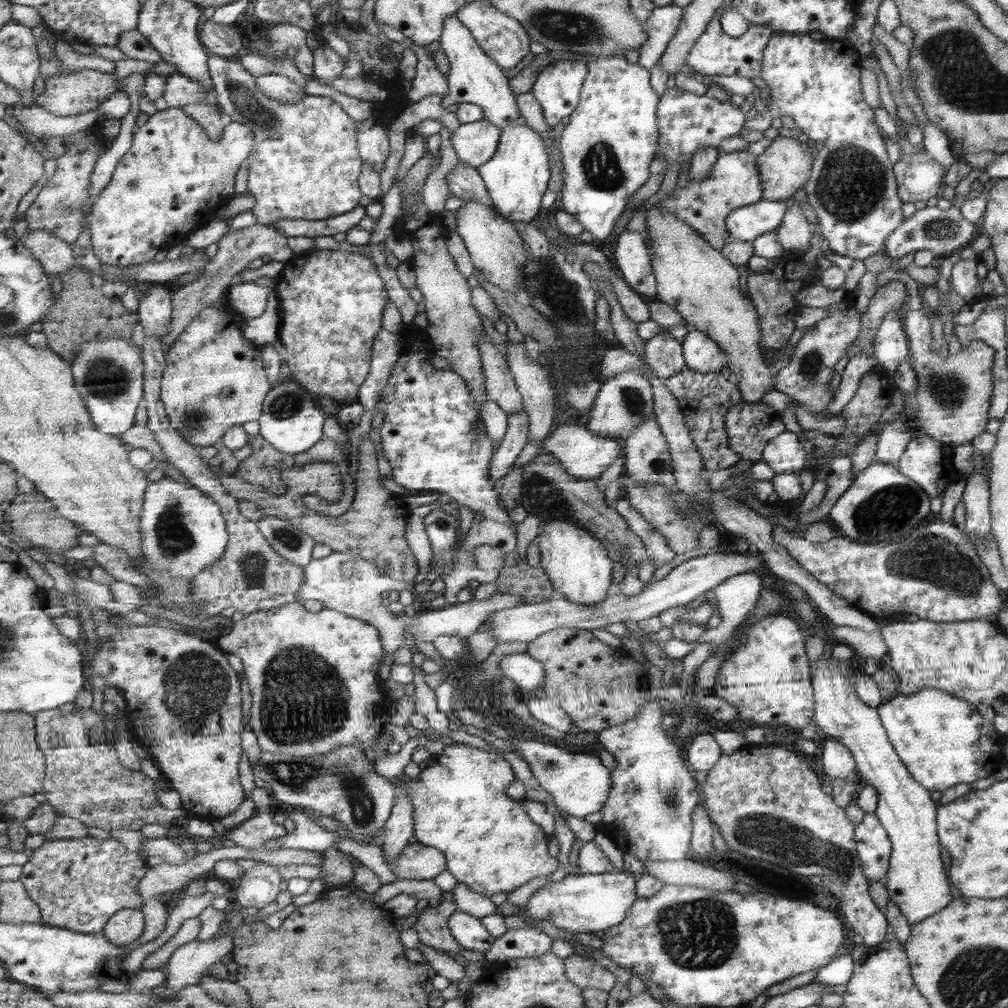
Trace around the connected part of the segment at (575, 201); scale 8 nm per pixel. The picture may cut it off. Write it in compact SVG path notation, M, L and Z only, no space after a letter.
M623 54L590 59L589 69L579 106L570 114L570 123L560 135L564 166L561 209L577 217L585 230L593 234L595 243L600 243L613 232L635 190L645 186L651 178L651 162L660 137L658 106L662 97L659 97L659 90L651 86L651 70L635 62L627 62Z

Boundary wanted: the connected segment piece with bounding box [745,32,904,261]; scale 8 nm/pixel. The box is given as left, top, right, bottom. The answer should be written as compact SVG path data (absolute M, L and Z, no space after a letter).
M773 32L762 54L762 72L759 73L769 88L770 99L765 104L769 113L749 117L745 129L763 132L770 128L773 119L780 118L779 112L784 112L793 120L794 127L806 134L810 143L821 144L821 149L815 153L810 177L804 184L806 201L818 217L818 232L824 238L824 246L839 256L863 261L884 248L886 238L900 224L904 204L895 188L885 144L873 126L870 106L862 99L860 69L859 56L846 41L827 38L818 41L809 35Z

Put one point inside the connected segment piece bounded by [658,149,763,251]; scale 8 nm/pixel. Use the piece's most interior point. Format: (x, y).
(734, 182)

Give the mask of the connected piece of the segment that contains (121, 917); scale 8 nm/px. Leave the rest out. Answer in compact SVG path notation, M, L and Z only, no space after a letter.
M121 909L107 923L103 935L113 944L122 947L123 944L139 940L146 929L146 914L144 909Z

